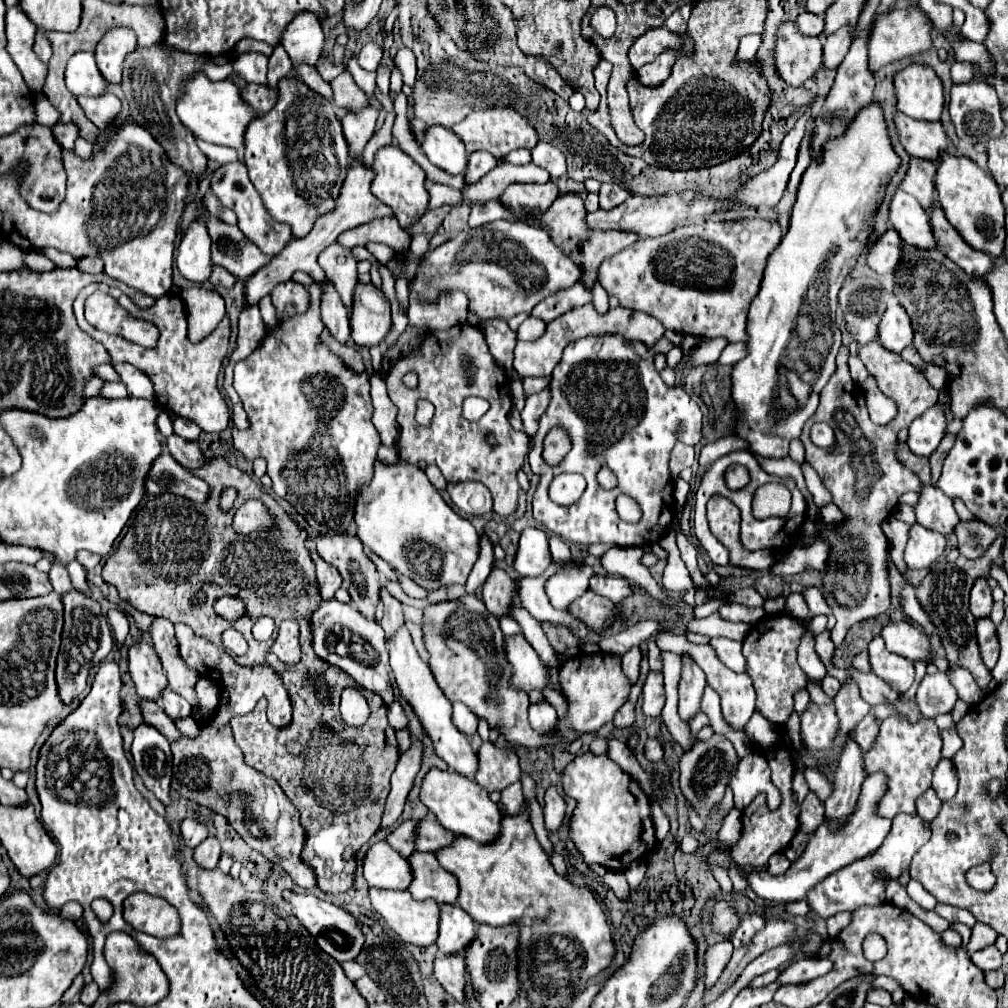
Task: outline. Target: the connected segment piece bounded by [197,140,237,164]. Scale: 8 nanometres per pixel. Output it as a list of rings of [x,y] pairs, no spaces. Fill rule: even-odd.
[[[197,140],[197,144],[207,154],[207,158],[215,164],[227,164],[229,160],[237,160],[237,150],[233,150],[233,148],[215,146],[215,144],[209,144],[209,142],[203,142],[203,140]]]

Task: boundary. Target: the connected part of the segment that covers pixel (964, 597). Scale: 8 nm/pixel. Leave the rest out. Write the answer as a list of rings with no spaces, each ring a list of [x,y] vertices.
[[[1003,536],[997,537],[993,541],[993,544],[986,550],[985,556],[981,556],[981,560],[963,560],[963,556],[959,556],[957,562],[945,564],[945,570],[941,570],[941,572],[929,570],[929,574],[915,588],[921,608],[929,614],[929,618],[931,618],[931,622],[943,642],[943,648],[947,652],[947,660],[951,664],[959,664],[959,666],[967,668],[973,674],[979,688],[985,688],[989,684],[991,672],[985,668],[985,664],[979,656],[977,638],[975,638],[975,616],[969,610],[969,590],[971,590],[977,576],[989,574],[991,562],[996,562],[999,567],[1003,568],[1002,562],[999,561],[1001,544],[1003,544]]]

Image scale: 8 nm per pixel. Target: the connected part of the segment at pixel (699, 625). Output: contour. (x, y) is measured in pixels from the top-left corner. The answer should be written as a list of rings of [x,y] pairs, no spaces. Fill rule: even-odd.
[[[719,612],[707,616],[707,618],[701,618],[701,620],[691,620],[689,622],[689,632],[697,632],[697,634],[705,634],[709,638],[713,636],[725,636],[725,638],[731,638],[731,640],[743,640],[745,634],[749,630],[749,624],[743,624],[743,622],[727,622],[727,620],[721,620]]]

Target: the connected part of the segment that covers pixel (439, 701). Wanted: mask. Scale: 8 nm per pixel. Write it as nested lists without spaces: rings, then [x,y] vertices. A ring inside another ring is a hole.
[[[403,626],[389,642],[389,658],[391,658],[391,668],[393,668],[393,676],[395,676],[395,682],[397,682],[397,690],[401,694],[401,698],[405,698],[413,712],[417,714],[421,726],[423,726],[423,732],[431,738],[433,742],[433,750],[435,754],[447,762],[447,766],[467,778],[473,780],[475,776],[475,770],[477,770],[477,754],[473,752],[467,736],[463,732],[457,730],[457,726],[453,724],[453,706],[451,702],[445,698],[445,694],[441,692],[439,684],[435,682],[433,674],[431,674],[431,668],[421,660],[415,644],[411,642],[411,634],[407,632],[407,628]]]

